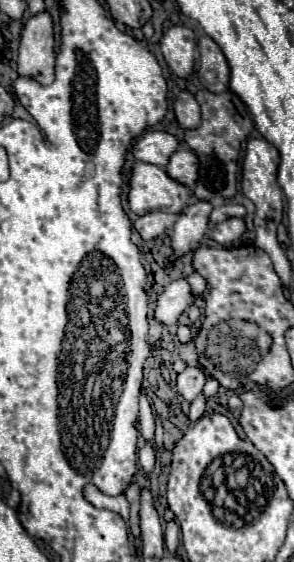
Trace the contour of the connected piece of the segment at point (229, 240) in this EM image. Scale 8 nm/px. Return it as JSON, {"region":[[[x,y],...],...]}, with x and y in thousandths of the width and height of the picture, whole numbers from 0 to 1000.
{"region":[[[772,390],[718,407],[718,425],[738,429],[759,440],[786,440],[820,418],[833,415],[833,397],[827,390]]]}

